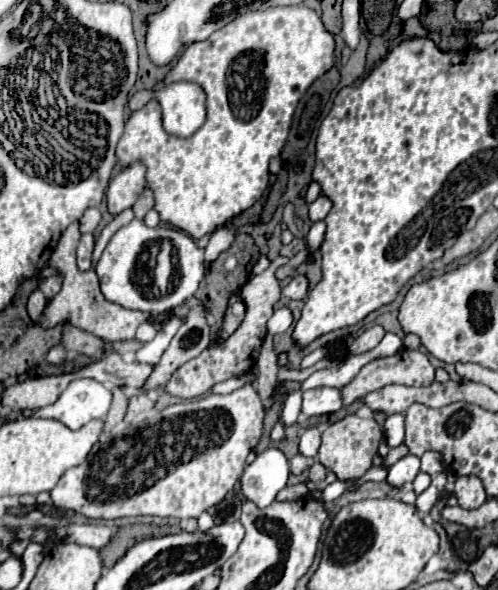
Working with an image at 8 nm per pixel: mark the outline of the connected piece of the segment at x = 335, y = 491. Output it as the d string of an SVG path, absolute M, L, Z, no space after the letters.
M334 481L332 485L328 485L322 493L324 493L324 501L334 501L336 497L340 497L348 487L352 485L352 481Z

